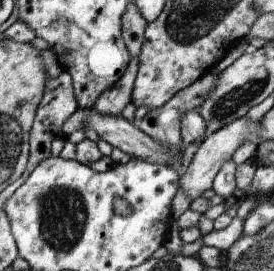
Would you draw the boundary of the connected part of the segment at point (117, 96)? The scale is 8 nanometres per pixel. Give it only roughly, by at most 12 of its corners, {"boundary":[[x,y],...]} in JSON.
{"boundary":[[132,57],[123,78],[101,94],[93,107],[99,113],[121,115],[132,103],[138,74]]}

